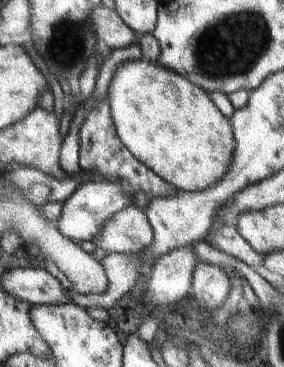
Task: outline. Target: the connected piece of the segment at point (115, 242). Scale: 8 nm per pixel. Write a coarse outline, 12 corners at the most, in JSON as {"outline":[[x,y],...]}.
{"outline":[[131,204],[107,219],[93,242],[107,253],[148,249],[154,232]]}

